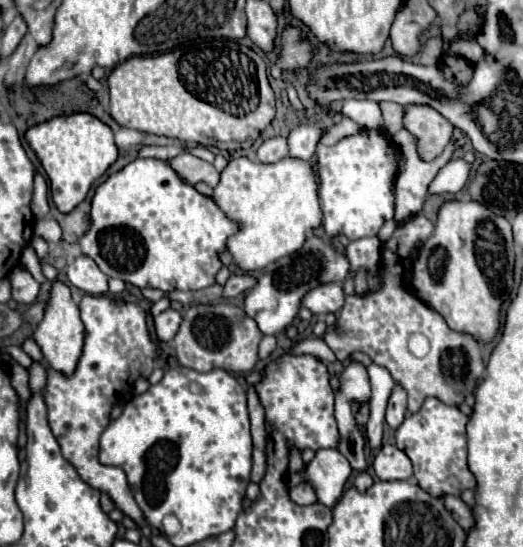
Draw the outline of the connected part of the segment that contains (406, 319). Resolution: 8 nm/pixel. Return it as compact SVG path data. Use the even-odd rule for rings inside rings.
M415 215L413 219L401 223L393 237L383 243L381 289L371 291L363 297L347 297L339 313L337 327L323 337L339 361L347 359L347 355L351 355L353 351L363 351L373 359L373 363L383 365L391 373L391 377L399 381L407 391L409 413L417 413L427 397L435 397L451 407L463 405L465 395L475 391L477 379L481 379L485 371L479 343L471 335L451 331L439 313L435 313L415 295L409 295L409 289L403 285L403 275L411 267L411 259L417 247L431 233L433 225L421 215ZM411 333L423 333L429 337L431 351L427 353L427 357L417 359L409 353L407 339Z

